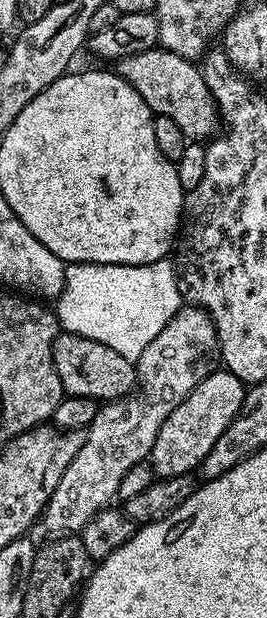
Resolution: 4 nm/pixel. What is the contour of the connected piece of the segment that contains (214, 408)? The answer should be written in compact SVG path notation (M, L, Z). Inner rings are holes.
M225 369L211 370L204 376L196 389L192 389L192 393L188 393L188 397L184 397L184 401L180 401L180 405L166 415L166 420L156 433L148 460L155 476L158 479L171 479L177 475L190 475L193 469L197 469L204 457L208 457L208 449L212 449L212 445L224 437L234 419L242 414L247 390L247 384Z

